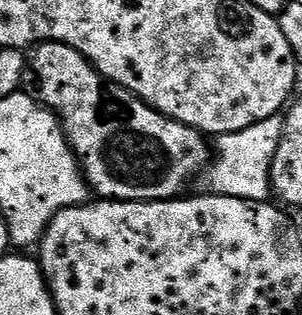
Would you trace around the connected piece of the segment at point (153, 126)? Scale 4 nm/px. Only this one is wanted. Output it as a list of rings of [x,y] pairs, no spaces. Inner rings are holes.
[[[37,44],[30,52],[30,68],[36,71],[36,80],[40,83],[39,99],[56,113],[68,144],[80,162],[84,179],[99,199],[170,200],[183,193],[180,191],[184,188],[184,180],[190,179],[204,163],[204,167],[209,163],[209,141],[197,128],[171,120],[139,100],[134,93],[104,79],[86,57],[78,54],[78,50],[65,44]]]

